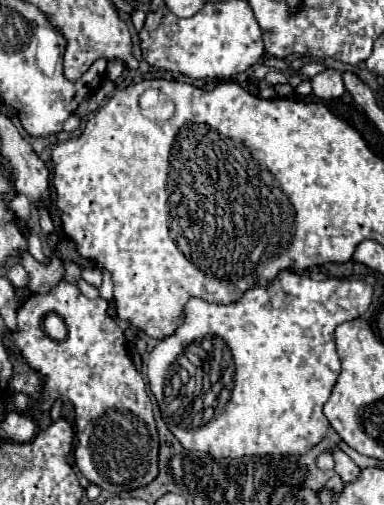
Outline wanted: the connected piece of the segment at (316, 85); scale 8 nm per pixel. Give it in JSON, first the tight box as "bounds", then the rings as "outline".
{"bounds":[311,68,347,100],"outline":[[[327,68],[321,74],[317,74],[315,78],[311,78],[311,84],[313,84],[313,94],[319,98],[325,98],[325,100],[339,98],[347,92],[343,78],[341,78],[341,72],[331,70],[331,68]]]}

